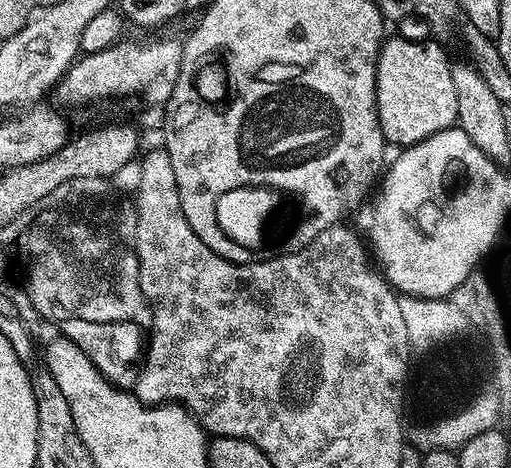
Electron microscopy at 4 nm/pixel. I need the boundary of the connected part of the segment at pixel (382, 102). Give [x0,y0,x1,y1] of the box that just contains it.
[375,35,457,147]

